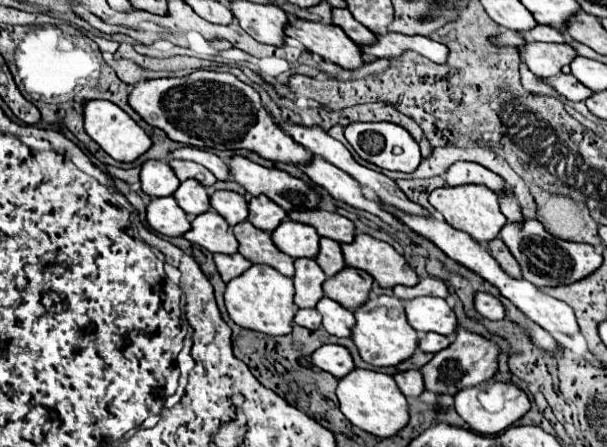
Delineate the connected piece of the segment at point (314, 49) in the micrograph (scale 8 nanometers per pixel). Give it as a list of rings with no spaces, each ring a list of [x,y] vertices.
[[[296,19],[284,29],[286,37],[298,39],[306,51],[320,55],[324,61],[332,61],[344,69],[356,69],[364,65],[360,47],[348,41],[348,35],[338,25],[324,25],[322,21]]]

